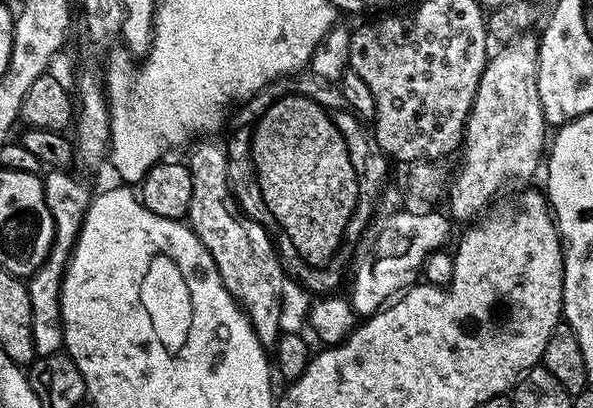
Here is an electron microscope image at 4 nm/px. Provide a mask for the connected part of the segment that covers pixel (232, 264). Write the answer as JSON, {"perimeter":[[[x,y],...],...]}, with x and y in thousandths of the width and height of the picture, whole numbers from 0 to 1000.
{"perimeter":[[[332,346],[317,363],[322,512],[315,544],[336,591],[342,591],[349,620],[356,620],[369,659],[369,679],[376,679],[376,699],[413,760],[437,836],[449,855],[460,855],[467,848],[467,828],[477,816],[474,721],[481,713],[484,667],[462,588],[457,576],[454,586],[445,551],[418,537],[406,520],[405,502],[393,490],[395,461],[386,434],[386,390],[379,382],[379,360],[352,348],[359,346]]]}

